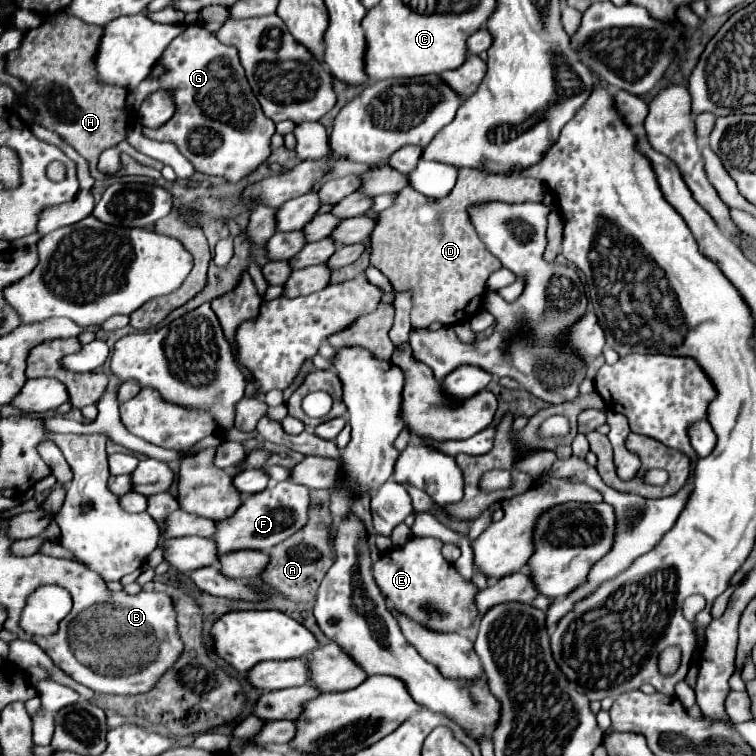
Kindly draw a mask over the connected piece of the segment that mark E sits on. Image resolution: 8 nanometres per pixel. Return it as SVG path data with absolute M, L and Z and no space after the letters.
M412 537L406 545L390 549L372 565L374 579L388 605L396 613L406 615L422 627L430 627L430 631L440 633L472 629L478 619L478 611L474 605L478 587L472 581L464 579L456 571L456 567L442 557L440 547L440 539Z

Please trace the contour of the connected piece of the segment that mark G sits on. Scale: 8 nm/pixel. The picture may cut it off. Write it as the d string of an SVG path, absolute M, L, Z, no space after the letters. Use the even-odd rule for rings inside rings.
M188 25L184 29L184 33L178 35L168 45L160 63L166 65L170 71L164 77L147 77L136 89L130 91L126 98L126 108L137 111L145 98L154 91L166 89L172 93L173 99L176 101L176 113L172 115L172 119L164 127L158 127L156 131L150 131L148 135L152 135L156 141L176 143L180 153L188 161L192 161L192 165L198 173L218 175L218 177L224 177L230 183L242 181L244 177L254 173L262 163L266 163L266 159L272 153L270 139L272 139L276 129L274 129L274 123L268 117L264 117L262 107L260 107L258 99L254 97L248 81L246 81L244 69L242 69L240 59L238 59L238 51L234 47L222 45L202 25ZM208 107L210 107L210 115L204 113L204 109L208 109Z

